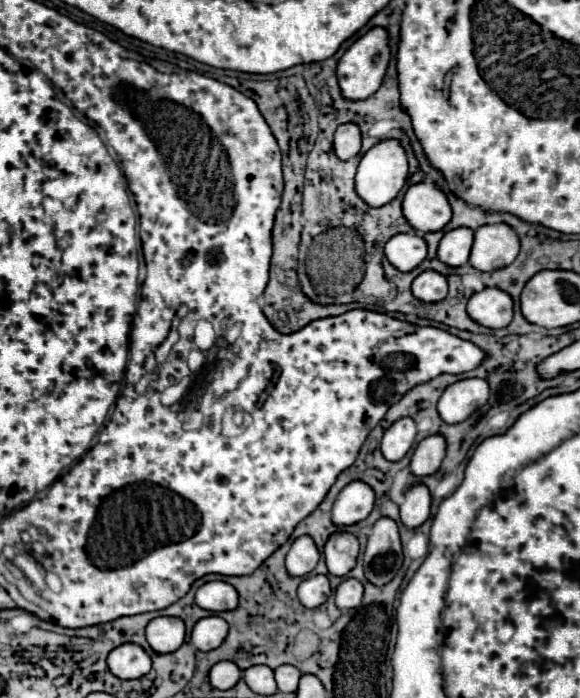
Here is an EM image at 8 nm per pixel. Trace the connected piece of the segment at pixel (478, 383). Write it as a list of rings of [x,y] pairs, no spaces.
[[[484,378],[458,380],[444,390],[438,402],[438,412],[446,424],[456,424],[484,406],[488,402],[488,396],[490,388]]]

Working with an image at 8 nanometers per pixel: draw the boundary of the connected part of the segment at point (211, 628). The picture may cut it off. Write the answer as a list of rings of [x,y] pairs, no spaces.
[[[206,616],[194,624],[192,644],[198,650],[208,652],[218,648],[226,636],[228,636],[228,622],[220,616]]]

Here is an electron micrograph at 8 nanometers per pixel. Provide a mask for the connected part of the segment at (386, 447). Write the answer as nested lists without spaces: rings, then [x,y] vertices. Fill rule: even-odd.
[[[400,418],[390,426],[382,438],[382,454],[396,462],[406,456],[406,452],[412,448],[416,438],[416,422],[412,418]]]

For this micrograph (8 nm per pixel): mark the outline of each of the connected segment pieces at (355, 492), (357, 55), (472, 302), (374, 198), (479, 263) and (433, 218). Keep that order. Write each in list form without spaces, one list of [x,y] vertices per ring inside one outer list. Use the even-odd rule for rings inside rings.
[[[350,482],[338,494],[332,508],[332,522],[336,526],[348,526],[364,520],[374,508],[376,494],[366,482]]]
[[[376,26],[376,28],[368,30],[362,38],[358,38],[358,40],[344,52],[344,56],[340,58],[336,74],[338,74],[338,82],[340,82],[342,94],[344,94],[348,100],[364,100],[364,98],[368,98],[370,94],[374,94],[374,92],[380,88],[388,64],[390,64],[388,32],[386,32],[386,28]]]
[[[484,288],[468,300],[468,316],[486,328],[504,328],[512,320],[512,298],[504,290]]]
[[[380,140],[378,144],[374,144],[360,160],[358,164],[358,172],[356,172],[356,192],[358,196],[370,204],[370,206],[384,206],[388,204],[404,186],[408,176],[408,160],[406,160],[406,152],[400,144],[400,140]]]
[[[486,224],[474,234],[474,246],[470,252],[470,266],[482,272],[498,270],[514,262],[520,252],[520,238],[512,226]]]
[[[434,182],[412,184],[404,196],[402,212],[410,226],[422,232],[442,230],[452,218],[448,198]]]

